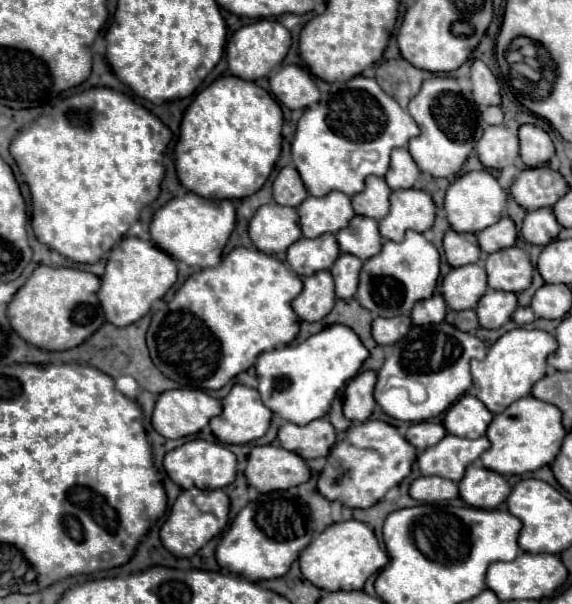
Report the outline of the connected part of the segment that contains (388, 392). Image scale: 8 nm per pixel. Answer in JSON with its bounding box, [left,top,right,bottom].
[375,322,486,422]

